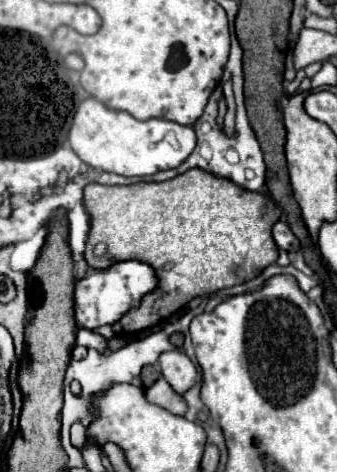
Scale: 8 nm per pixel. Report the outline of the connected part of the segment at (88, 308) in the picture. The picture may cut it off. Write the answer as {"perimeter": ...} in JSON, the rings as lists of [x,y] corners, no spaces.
{"perimeter":[[[137,260],[117,262],[107,270],[87,270],[87,276],[75,284],[77,302],[77,324],[83,328],[97,328],[103,324],[117,322],[127,310],[139,306],[141,298],[157,286],[155,270]]]}

